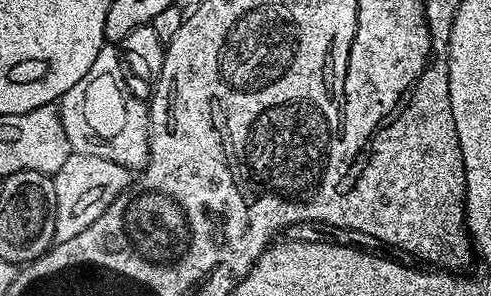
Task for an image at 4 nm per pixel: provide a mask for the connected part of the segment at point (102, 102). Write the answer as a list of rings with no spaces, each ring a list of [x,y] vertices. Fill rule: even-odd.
[[[82,77],[59,99],[58,103],[66,107],[66,119],[61,124],[75,154],[102,157],[138,173],[144,166],[144,158],[150,154],[150,133],[146,129],[127,129],[125,97],[123,88],[114,87],[114,79]]]

